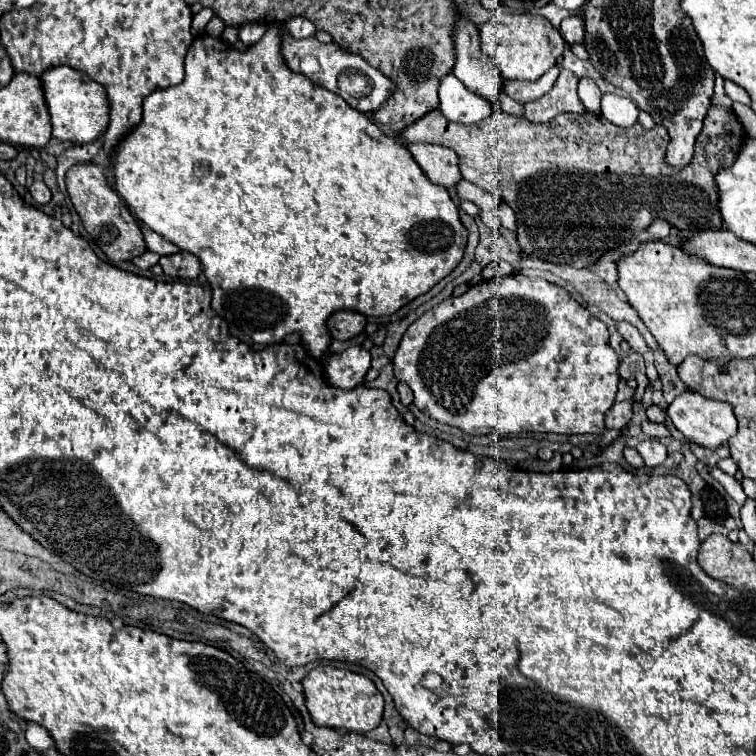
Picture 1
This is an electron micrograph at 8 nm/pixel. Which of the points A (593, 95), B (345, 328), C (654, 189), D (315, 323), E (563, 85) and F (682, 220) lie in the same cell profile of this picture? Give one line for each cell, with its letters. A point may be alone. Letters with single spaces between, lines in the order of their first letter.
A
B
C F
D
E

